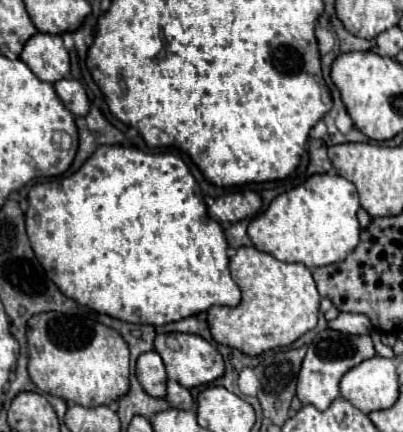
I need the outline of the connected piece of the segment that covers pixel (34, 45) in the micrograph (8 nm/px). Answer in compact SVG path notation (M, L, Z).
M33 34L25 42L19 58L43 82L53 84L59 78L69 76L69 54L63 48L59 34Z

